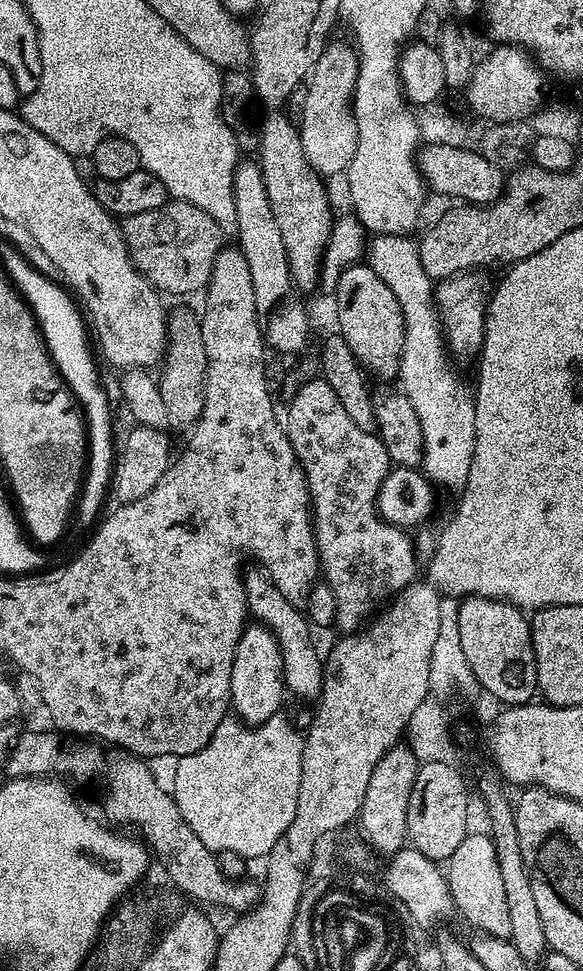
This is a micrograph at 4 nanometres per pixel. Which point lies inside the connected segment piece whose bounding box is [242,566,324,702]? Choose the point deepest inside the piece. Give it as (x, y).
(303, 668)

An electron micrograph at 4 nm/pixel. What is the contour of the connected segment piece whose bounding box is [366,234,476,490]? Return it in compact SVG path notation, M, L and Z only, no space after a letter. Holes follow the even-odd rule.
M373 235L366 244L366 262L390 286L398 306L402 306L404 341L400 359L399 387L410 398L414 414L422 425L424 462L422 471L433 485L462 490L470 478L470 462L474 458L473 393L452 373L453 361L444 342L440 318L434 299L434 282L422 270L420 245L411 235ZM401 384L401 385L400 385ZM441 484L441 485L440 485Z

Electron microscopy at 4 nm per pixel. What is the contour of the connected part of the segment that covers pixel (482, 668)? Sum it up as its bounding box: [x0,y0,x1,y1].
[458,594,538,706]

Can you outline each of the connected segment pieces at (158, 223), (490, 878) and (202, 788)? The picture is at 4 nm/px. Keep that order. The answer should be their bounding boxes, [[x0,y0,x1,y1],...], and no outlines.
[[120,199,222,296],[446,831,510,940],[175,710,304,860]]

